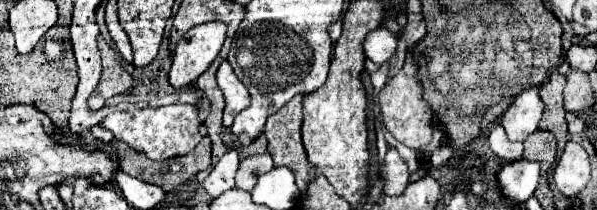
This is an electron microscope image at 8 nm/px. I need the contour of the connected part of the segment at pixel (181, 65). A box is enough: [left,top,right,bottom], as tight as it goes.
[169,21,225,89]

